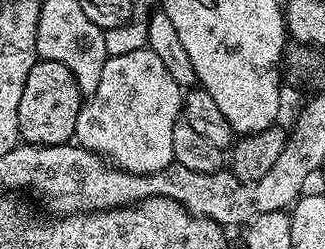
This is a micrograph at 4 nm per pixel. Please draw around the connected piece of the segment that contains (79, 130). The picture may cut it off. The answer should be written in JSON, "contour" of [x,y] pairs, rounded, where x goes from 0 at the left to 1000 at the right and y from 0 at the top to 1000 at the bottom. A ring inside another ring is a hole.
{"contour":[[[458,189],[354,229],[329,225],[295,365],[280,390],[255,402],[246,462],[234,462],[225,562],[274,614],[295,614],[317,639],[335,639],[385,695],[477,695],[538,659],[529,510],[542,510],[554,478],[563,402],[566,357],[517,301],[498,241]]]}

